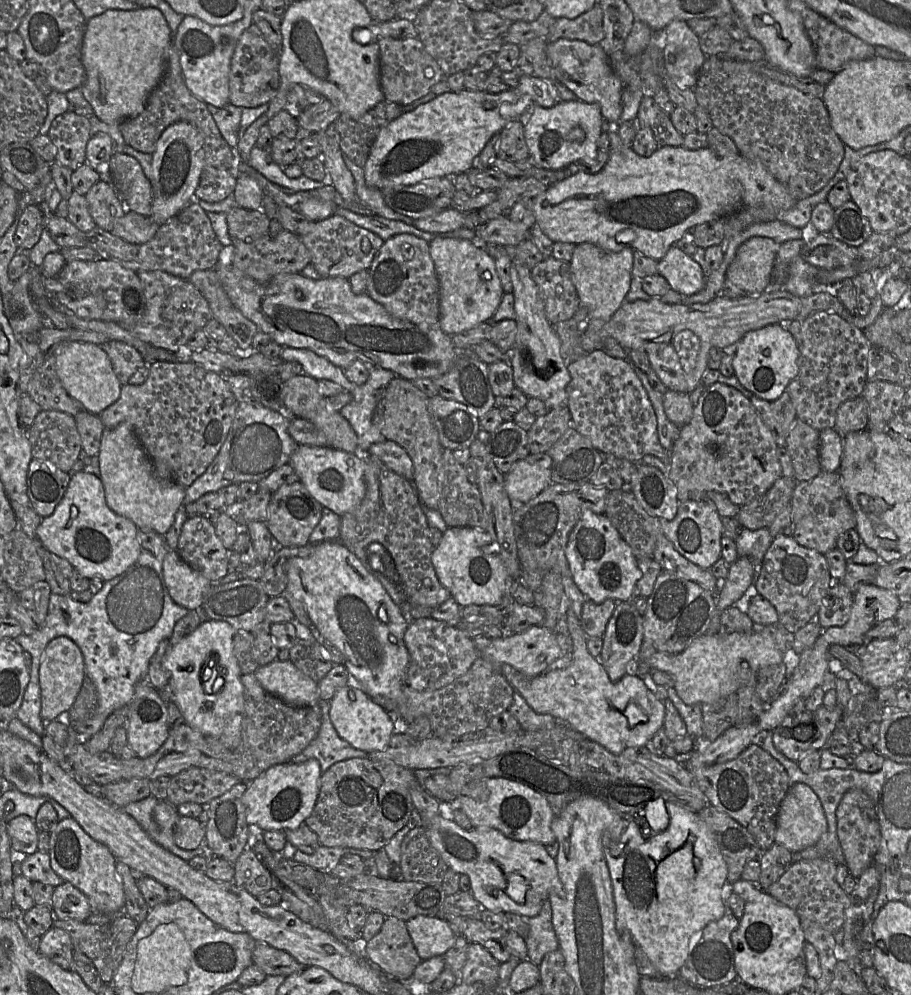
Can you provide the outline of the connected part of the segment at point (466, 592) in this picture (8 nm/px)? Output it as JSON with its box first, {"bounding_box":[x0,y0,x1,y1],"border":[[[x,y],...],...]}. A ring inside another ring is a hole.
{"bounding_box":[431,527,514,606],"border":[[[472,527],[448,528],[431,554],[439,582],[461,606],[499,604],[514,582],[504,565],[497,543],[484,530]]]}

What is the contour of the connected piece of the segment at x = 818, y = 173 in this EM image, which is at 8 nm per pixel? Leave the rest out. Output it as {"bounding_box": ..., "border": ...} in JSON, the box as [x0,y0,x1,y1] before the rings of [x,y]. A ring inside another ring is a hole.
{"bounding_box":[693,57,845,201],"border":[[[707,57],[698,74],[695,87],[693,88],[697,103],[708,112],[713,126],[734,141],[741,155],[747,159],[761,162],[768,171],[786,187],[795,201],[801,201],[823,189],[835,176],[844,157],[845,144],[831,126],[827,108],[821,99],[807,95],[793,86],[775,82],[759,75],[752,70],[750,63],[751,62],[741,62],[723,57]]]}

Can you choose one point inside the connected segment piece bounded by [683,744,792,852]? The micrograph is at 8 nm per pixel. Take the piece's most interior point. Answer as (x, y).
(750, 788)

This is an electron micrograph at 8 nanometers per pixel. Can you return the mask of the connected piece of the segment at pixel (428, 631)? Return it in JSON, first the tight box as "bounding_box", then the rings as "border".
{"bounding_box":[404,617,481,691],"border":[[[431,617],[411,620],[404,642],[409,654],[406,683],[417,691],[433,691],[452,683],[469,670],[481,652],[476,648],[473,638],[456,626]]]}

